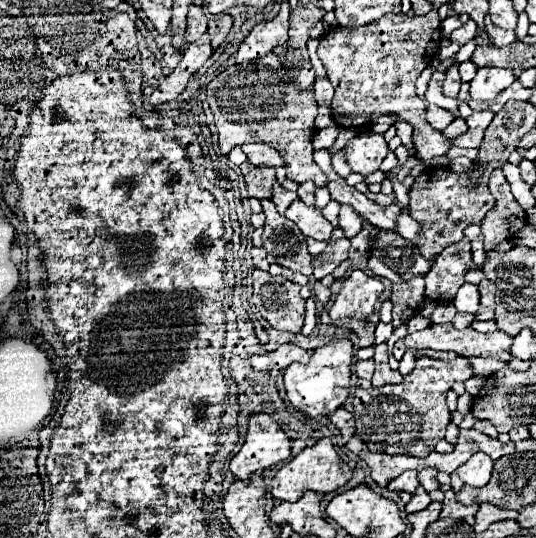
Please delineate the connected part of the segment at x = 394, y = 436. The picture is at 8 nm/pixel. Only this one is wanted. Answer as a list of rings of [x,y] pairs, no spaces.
[[[418,357],[416,367],[398,385],[370,387],[354,391],[354,419],[356,435],[368,445],[370,451],[400,453],[412,457],[426,457],[434,451],[434,445],[444,437],[450,423],[450,411],[446,405],[446,393],[456,381],[470,379],[472,365],[468,357],[456,357],[454,361],[440,361],[432,357]]]

